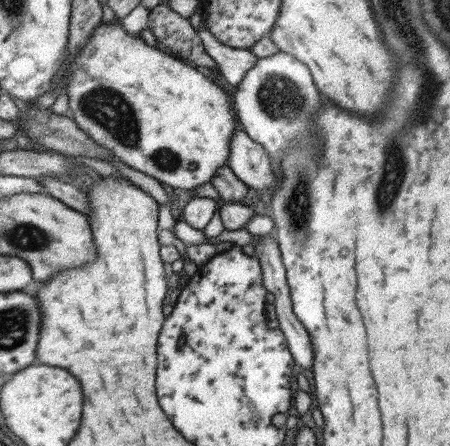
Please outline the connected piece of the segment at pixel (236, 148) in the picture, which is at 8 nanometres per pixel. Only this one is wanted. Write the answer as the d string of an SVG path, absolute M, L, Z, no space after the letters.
M239 127L229 138L227 164L241 182L257 192L271 192L277 186L277 171L268 154Z

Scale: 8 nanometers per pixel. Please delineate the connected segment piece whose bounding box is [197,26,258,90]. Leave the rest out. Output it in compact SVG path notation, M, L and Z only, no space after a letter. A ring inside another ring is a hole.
M200 26L197 34L204 51L211 57L211 60L215 61L222 79L232 90L235 89L258 58L249 52L249 49L223 46L205 26Z

